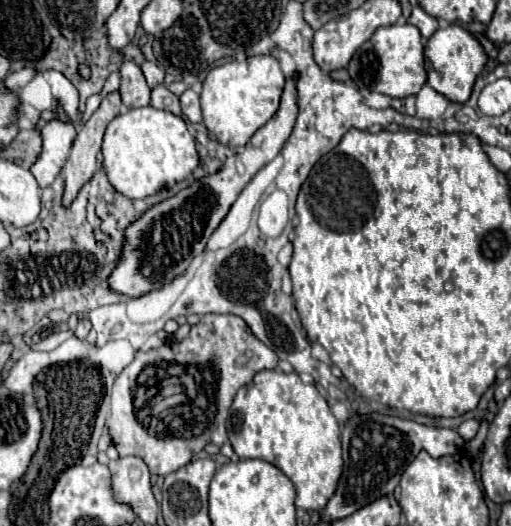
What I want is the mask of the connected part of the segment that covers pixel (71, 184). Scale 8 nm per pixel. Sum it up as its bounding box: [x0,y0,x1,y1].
[61,91,123,207]

